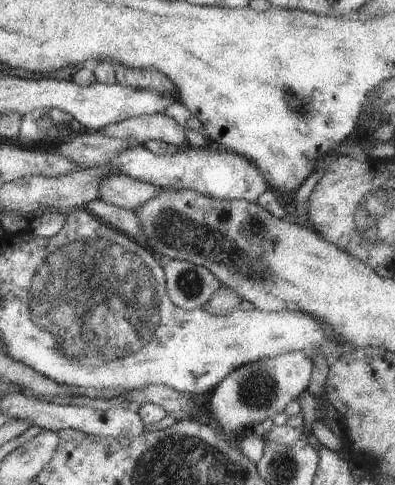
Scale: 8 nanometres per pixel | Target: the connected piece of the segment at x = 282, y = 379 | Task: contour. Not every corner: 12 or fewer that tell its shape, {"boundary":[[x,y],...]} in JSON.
{"boundary":[[303,351],[242,365],[207,407],[229,439],[282,413],[316,360]]}

